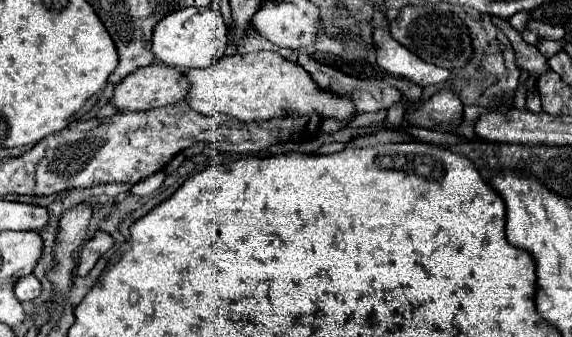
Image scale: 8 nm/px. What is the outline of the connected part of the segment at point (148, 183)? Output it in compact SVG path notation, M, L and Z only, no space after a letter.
M165 171L153 173L151 177L141 179L139 183L135 183L131 191L133 191L135 195L149 195L149 193L153 193L153 191L155 191L155 189L157 189L157 187L159 187L163 181L165 181L165 177L167 177L167 175L165 175Z

